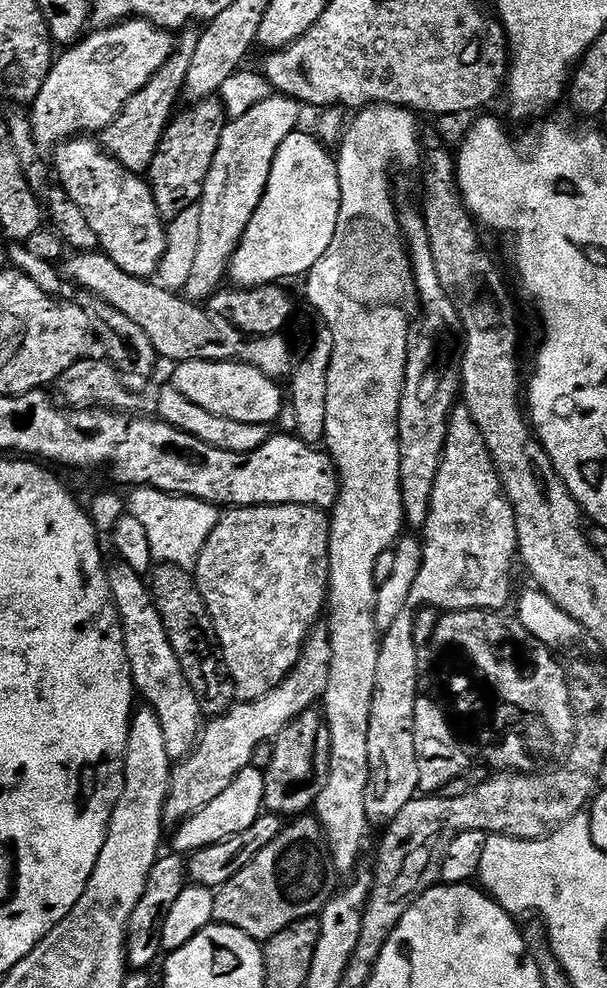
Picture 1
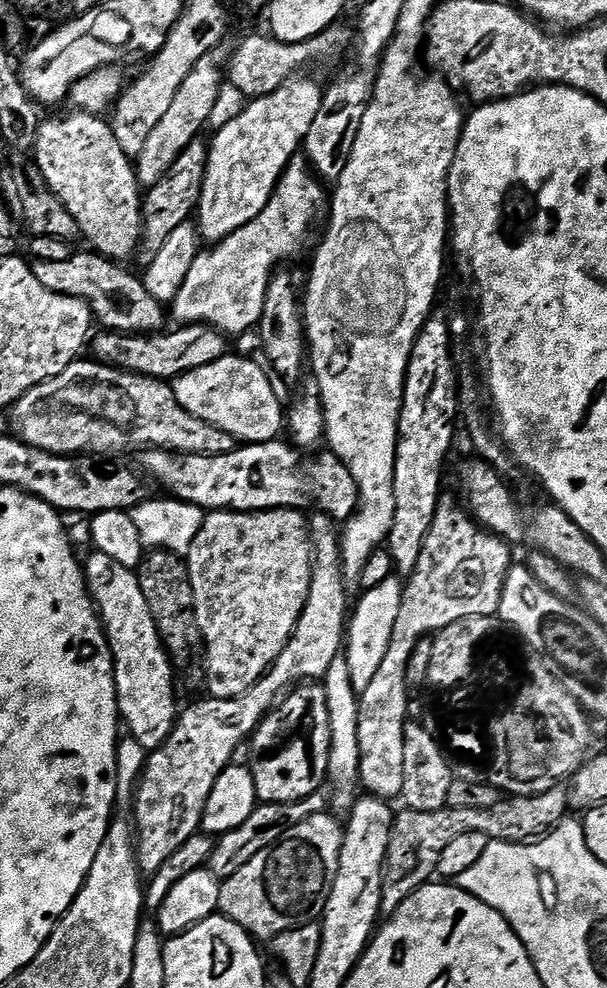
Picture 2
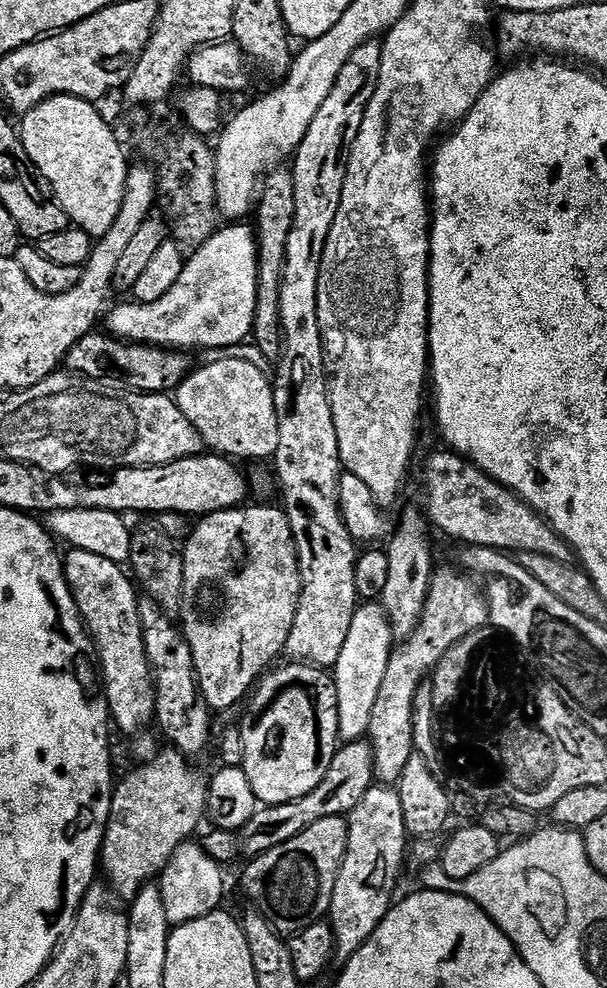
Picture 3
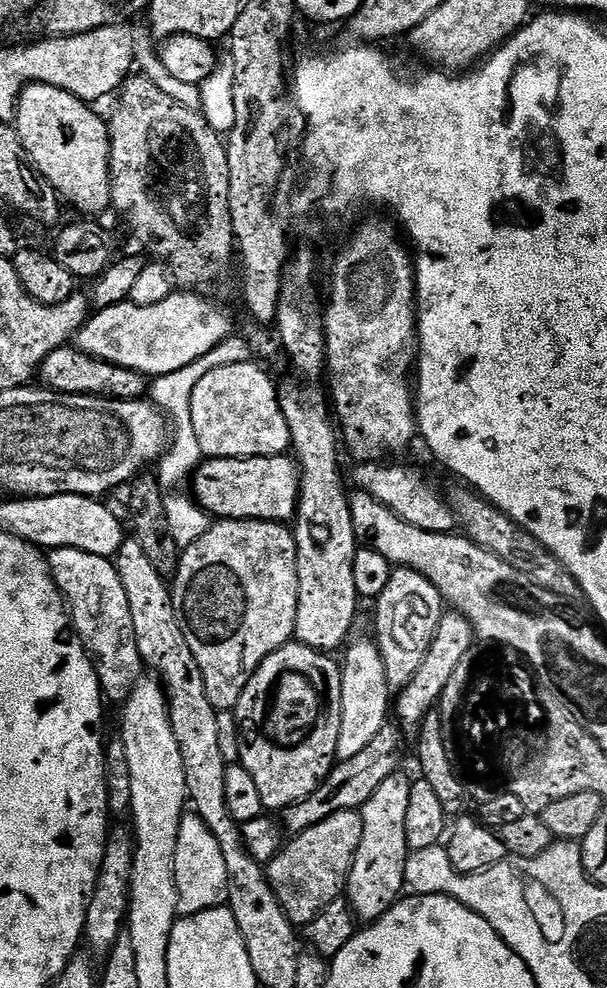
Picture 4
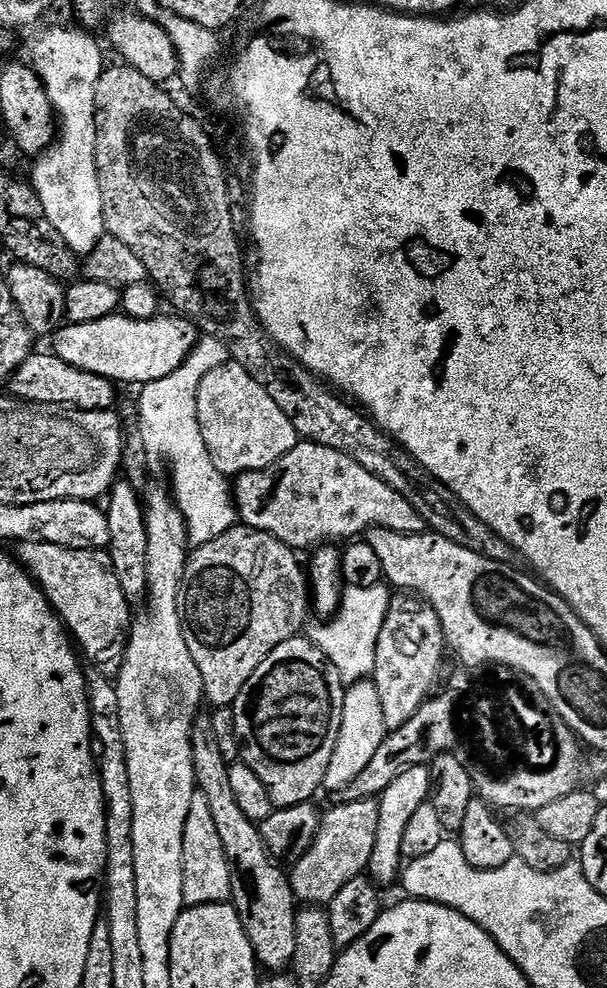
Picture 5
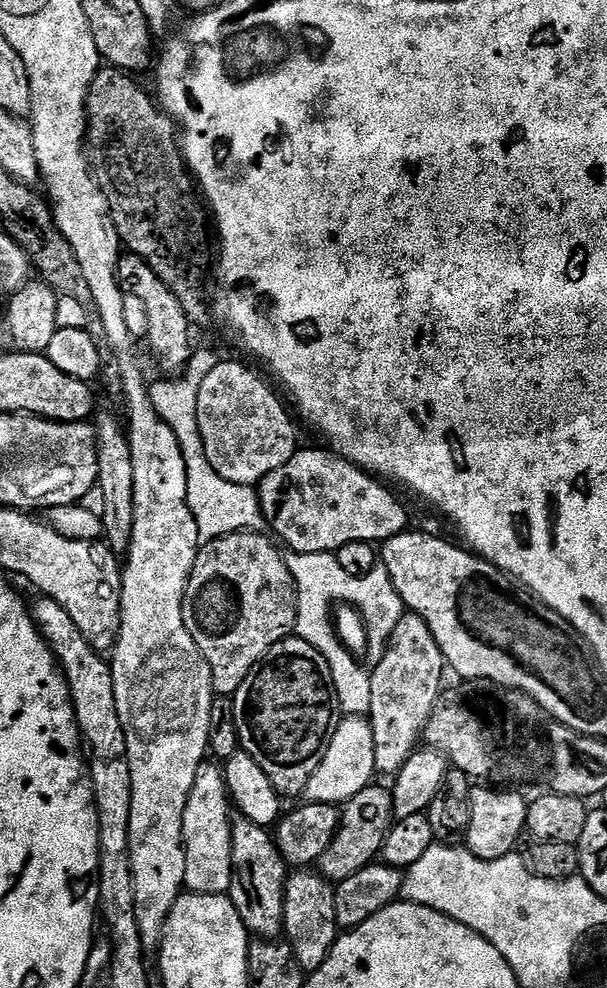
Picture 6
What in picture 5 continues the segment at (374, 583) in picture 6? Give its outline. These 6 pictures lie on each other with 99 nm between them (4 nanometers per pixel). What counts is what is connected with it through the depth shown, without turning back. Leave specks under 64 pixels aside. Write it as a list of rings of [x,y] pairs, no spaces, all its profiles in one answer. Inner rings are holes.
[[[382,582],[372,587],[347,587],[339,611],[329,622],[318,622],[320,624],[307,629],[307,639],[326,654],[345,685],[351,686],[362,679],[369,679],[376,668],[378,637],[389,613],[391,597],[391,587]]]

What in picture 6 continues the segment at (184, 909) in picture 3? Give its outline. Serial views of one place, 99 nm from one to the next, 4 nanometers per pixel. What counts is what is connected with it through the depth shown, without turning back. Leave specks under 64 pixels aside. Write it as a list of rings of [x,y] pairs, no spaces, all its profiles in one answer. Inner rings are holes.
[[[211,762],[200,764],[198,774],[194,774],[194,790],[190,790],[184,815],[184,849],[186,850],[184,887],[187,891],[219,896],[231,889],[232,818],[228,787],[224,781],[221,765],[211,764]]]

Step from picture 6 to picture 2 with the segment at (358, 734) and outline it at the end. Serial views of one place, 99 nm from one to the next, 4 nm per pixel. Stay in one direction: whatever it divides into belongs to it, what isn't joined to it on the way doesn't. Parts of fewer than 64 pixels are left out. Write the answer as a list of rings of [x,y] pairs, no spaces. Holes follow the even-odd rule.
[[[393,575],[386,578],[386,582],[367,589],[363,595],[357,604],[355,601],[346,626],[346,659],[357,694],[370,686],[378,666],[382,666],[382,658],[386,658],[386,646],[390,646],[390,634],[394,634],[394,622],[398,619],[398,610],[404,601],[404,584]]]

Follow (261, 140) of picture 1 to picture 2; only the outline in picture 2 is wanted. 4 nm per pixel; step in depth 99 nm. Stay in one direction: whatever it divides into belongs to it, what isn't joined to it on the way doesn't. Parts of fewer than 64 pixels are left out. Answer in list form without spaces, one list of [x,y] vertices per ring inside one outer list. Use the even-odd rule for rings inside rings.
[[[303,75],[293,76],[278,90],[274,90],[274,94],[255,97],[232,122],[227,122],[226,126],[218,129],[214,135],[216,137],[210,140],[208,165],[198,209],[198,232],[203,239],[204,236],[208,239],[209,245],[219,244],[227,236],[234,234],[234,230],[246,226],[246,222],[254,222],[254,218],[262,214],[286,166],[293,156],[301,151],[306,134],[310,134],[310,126],[318,115],[318,106],[322,106],[324,97],[324,88],[312,80],[307,80]]]

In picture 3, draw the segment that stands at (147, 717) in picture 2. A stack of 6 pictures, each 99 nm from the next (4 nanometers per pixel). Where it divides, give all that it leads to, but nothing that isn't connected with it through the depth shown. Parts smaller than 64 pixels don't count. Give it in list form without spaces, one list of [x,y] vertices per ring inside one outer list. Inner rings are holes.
[[[72,548],[69,553],[69,556],[67,553],[63,557],[64,573],[70,590],[76,595],[76,605],[80,607],[84,624],[96,644],[98,668],[102,673],[104,696],[108,700],[111,723],[115,727],[117,724],[124,732],[139,733],[139,728],[155,717],[156,682],[152,678],[152,667],[146,656],[142,636],[141,597],[136,596],[137,585],[121,565],[98,554],[90,554],[81,548]]]

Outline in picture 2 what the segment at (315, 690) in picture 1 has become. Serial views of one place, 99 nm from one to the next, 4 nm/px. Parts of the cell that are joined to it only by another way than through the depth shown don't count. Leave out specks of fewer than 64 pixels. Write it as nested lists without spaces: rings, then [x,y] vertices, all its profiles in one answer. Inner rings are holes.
[[[316,514],[309,519],[308,532],[312,536],[310,594],[282,654],[278,654],[266,674],[262,674],[250,690],[234,698],[203,698],[185,712],[183,709],[163,746],[147,753],[144,772],[130,804],[136,866],[141,873],[162,870],[166,858],[178,854],[178,846],[201,831],[214,782],[218,782],[221,774],[235,761],[232,759],[240,743],[251,737],[281,697],[301,682],[323,681],[332,663],[341,659],[346,644],[346,625],[350,620],[350,589],[344,582],[340,561],[338,524],[331,516]]]

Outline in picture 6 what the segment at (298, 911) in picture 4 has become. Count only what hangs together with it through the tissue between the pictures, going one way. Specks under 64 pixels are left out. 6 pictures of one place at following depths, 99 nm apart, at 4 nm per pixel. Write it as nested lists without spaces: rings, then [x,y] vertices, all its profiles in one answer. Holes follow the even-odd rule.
[[[387,787],[363,788],[354,798],[343,805],[340,814],[340,828],[334,834],[334,842],[330,842],[330,850],[322,854],[318,862],[318,871],[325,880],[339,882],[350,878],[350,874],[358,874],[367,864],[379,857],[384,839],[394,823],[392,811],[392,793]]]

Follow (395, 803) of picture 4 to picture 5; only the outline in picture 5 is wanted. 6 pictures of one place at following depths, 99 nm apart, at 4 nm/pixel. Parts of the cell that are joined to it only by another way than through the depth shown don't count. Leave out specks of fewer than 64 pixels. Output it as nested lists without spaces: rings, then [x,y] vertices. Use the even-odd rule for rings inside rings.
[[[425,765],[410,766],[386,786],[386,790],[378,798],[378,832],[374,838],[374,852],[370,854],[367,875],[378,886],[397,883],[402,872],[402,834],[406,834],[406,822],[418,810],[418,806],[429,803],[432,794],[432,773]]]

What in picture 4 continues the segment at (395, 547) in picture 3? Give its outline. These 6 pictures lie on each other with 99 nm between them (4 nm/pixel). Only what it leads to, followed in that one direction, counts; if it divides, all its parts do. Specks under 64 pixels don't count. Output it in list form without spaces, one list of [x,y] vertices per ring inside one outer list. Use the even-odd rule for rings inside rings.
[[[393,567],[390,582],[386,590],[374,602],[376,608],[376,633],[374,639],[382,654],[386,666],[386,678],[389,689],[399,690],[414,678],[414,670],[426,656],[440,620],[446,611],[446,601],[440,592],[418,570],[413,568]]]

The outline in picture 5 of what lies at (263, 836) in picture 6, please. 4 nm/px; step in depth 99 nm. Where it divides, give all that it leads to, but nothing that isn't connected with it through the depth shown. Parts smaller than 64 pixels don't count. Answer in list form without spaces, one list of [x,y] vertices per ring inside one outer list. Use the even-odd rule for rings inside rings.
[[[205,714],[197,715],[192,724],[192,753],[194,754],[194,774],[196,775],[196,787],[206,798],[210,806],[210,815],[222,838],[222,846],[226,850],[226,858],[230,865],[232,875],[231,904],[236,907],[238,918],[242,922],[242,930],[246,930],[246,938],[250,938],[250,946],[256,955],[257,965],[268,967],[268,970],[284,970],[291,965],[294,958],[294,926],[298,901],[292,893],[292,881],[289,873],[284,872],[281,865],[268,852],[266,842],[262,842],[262,834],[257,821],[246,818],[234,799],[234,793],[230,787],[230,760],[224,757],[224,748],[220,745],[220,736],[216,733],[216,724]]]

